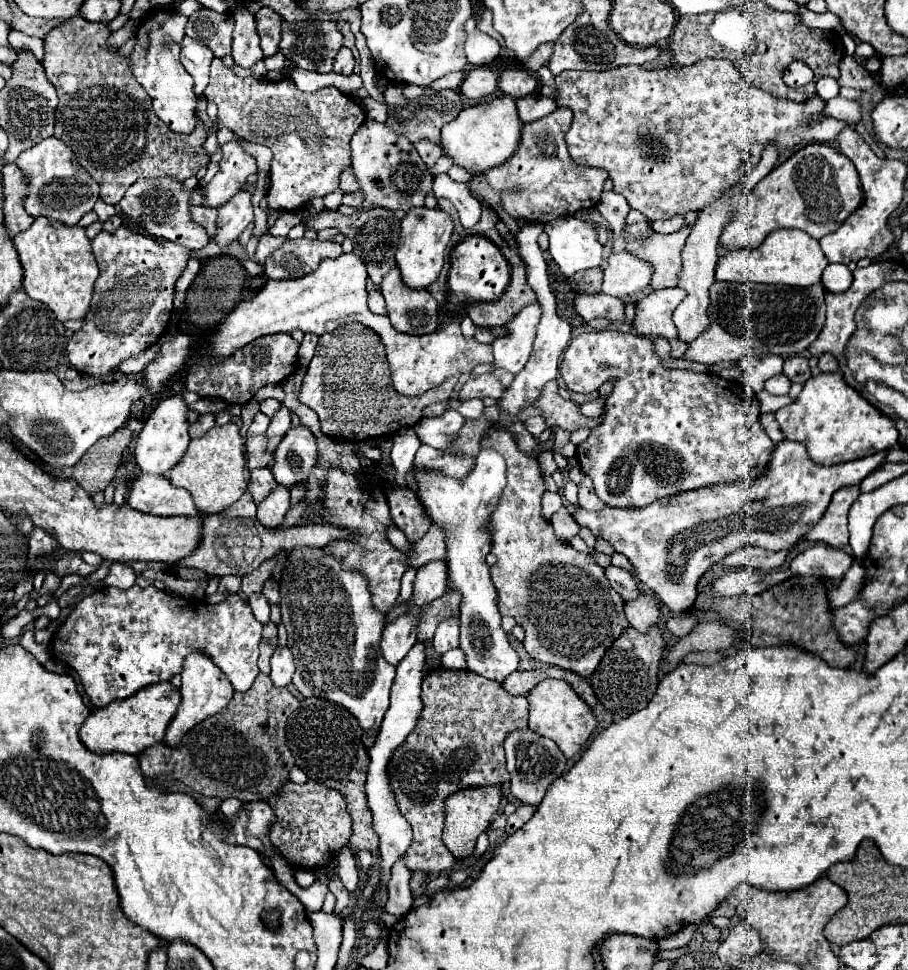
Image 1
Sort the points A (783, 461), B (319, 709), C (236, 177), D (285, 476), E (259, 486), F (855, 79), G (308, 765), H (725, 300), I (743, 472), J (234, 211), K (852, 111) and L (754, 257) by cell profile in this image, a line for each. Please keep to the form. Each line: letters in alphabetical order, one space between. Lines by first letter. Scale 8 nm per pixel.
A
B G
C
D
E
F
H
I
J
K
L

